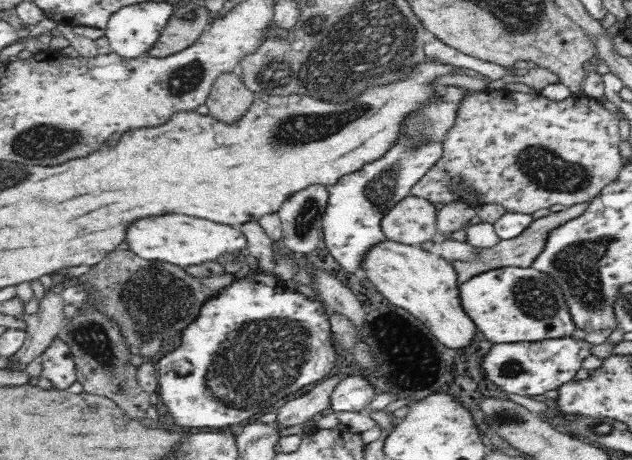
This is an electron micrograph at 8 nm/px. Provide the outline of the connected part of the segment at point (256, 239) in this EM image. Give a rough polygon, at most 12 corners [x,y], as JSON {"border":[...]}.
{"border":[[258,223],[241,231],[258,273],[276,277],[273,242]]}

